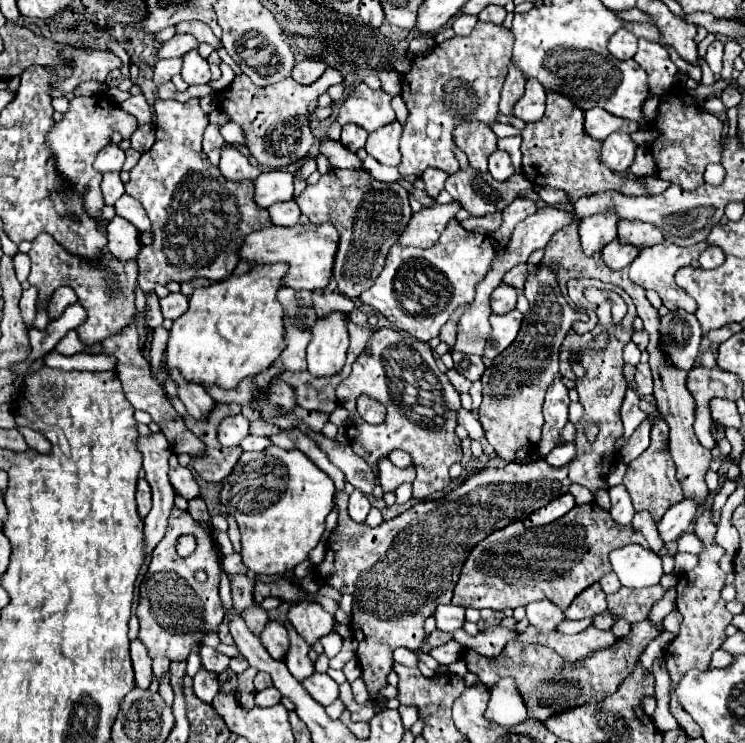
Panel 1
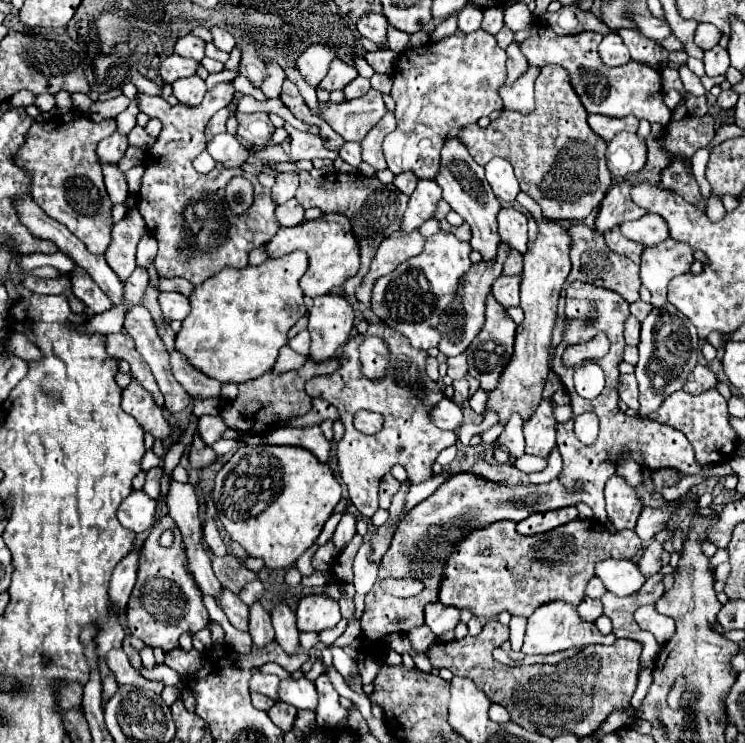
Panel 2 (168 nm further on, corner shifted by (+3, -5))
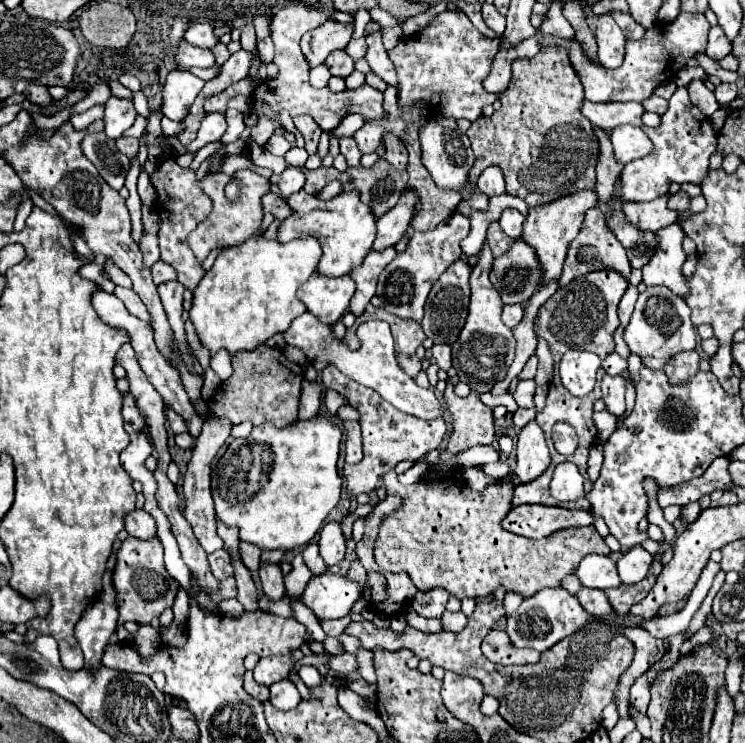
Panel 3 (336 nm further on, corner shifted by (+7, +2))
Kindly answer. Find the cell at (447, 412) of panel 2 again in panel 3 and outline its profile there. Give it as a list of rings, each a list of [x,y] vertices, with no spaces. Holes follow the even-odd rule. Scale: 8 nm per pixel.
[[[305,312],[299,318],[293,320],[291,328],[287,332],[283,332],[283,338],[289,346],[295,346],[299,350],[305,352],[307,360],[315,366],[315,368],[323,368],[327,364],[337,366],[339,372],[343,372],[347,378],[373,388],[383,400],[387,400],[389,404],[393,404],[395,408],[411,414],[411,416],[419,416],[419,418],[439,418],[443,416],[443,402],[435,396],[433,388],[419,388],[413,378],[409,374],[405,374],[401,370],[401,366],[395,360],[395,352],[393,352],[393,336],[389,330],[387,322],[381,320],[369,320],[365,324],[359,326],[359,340],[361,340],[361,348],[359,350],[349,350],[331,330],[331,326],[325,326],[323,322],[317,322],[317,318],[313,318],[313,314]]]

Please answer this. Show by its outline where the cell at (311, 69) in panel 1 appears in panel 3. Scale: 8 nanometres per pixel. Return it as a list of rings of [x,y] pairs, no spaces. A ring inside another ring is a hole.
[[[327,20],[323,26],[307,32],[301,40],[301,50],[311,66],[319,66],[335,50],[343,50],[353,34],[353,24]]]

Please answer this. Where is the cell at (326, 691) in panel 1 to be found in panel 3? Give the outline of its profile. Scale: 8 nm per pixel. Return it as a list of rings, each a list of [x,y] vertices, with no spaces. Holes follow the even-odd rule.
[[[281,680],[281,682],[273,684],[269,690],[271,690],[269,702],[277,710],[291,710],[301,702],[301,696],[299,696],[299,692],[291,680]]]

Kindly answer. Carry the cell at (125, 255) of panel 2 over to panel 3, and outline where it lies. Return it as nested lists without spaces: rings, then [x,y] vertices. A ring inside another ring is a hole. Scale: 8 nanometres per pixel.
[[[107,260],[107,264],[105,264],[105,270],[107,270],[107,274],[111,276],[111,280],[115,282],[116,286],[121,286],[123,288],[131,288],[132,287],[132,282],[125,274],[125,272],[121,272],[115,264],[113,264],[113,260]]]

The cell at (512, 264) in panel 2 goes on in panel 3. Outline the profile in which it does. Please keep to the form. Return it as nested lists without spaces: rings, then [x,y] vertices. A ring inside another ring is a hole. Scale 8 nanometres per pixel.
[[[491,222],[487,228],[487,244],[491,246],[493,256],[503,256],[509,250],[509,246],[513,244],[513,240],[501,230],[499,222]]]

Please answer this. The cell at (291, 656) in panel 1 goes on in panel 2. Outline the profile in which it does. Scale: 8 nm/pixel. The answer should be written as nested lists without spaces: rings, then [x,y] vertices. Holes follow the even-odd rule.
[[[279,603],[273,611],[273,627],[275,627],[275,639],[277,643],[287,651],[287,653],[295,653],[301,645],[299,645],[299,631],[295,625],[295,613],[289,609],[287,603]]]

